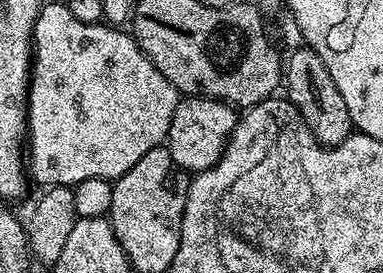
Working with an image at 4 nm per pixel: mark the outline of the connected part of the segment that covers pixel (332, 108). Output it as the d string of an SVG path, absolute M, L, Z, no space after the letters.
M301 48L289 52L284 62L284 94L300 112L304 124L308 124L312 136L316 136L316 140L322 146L339 146L352 132L344 96L340 96L336 80L328 76L324 60L320 60L320 56L316 56L314 50Z

